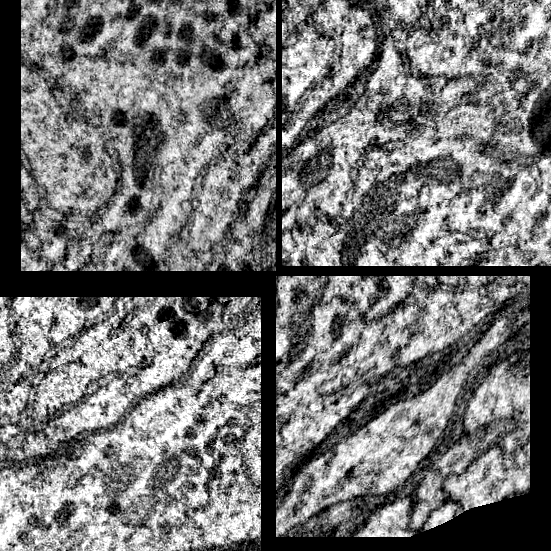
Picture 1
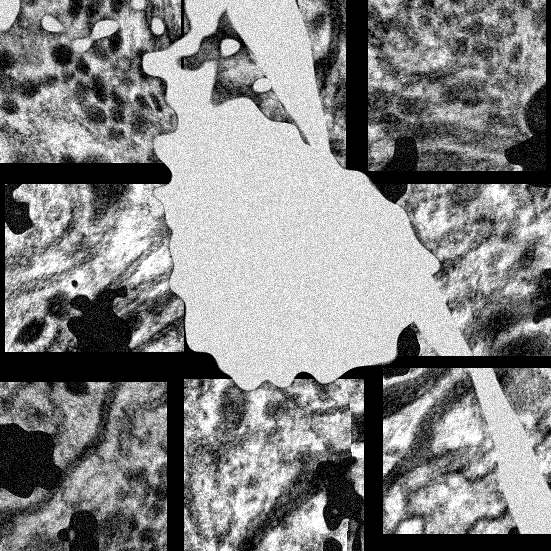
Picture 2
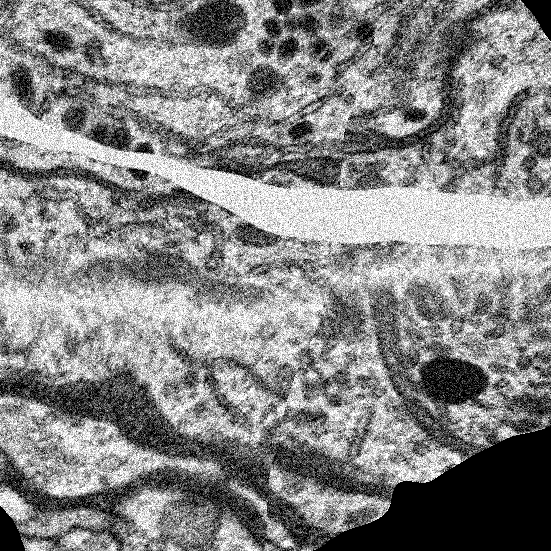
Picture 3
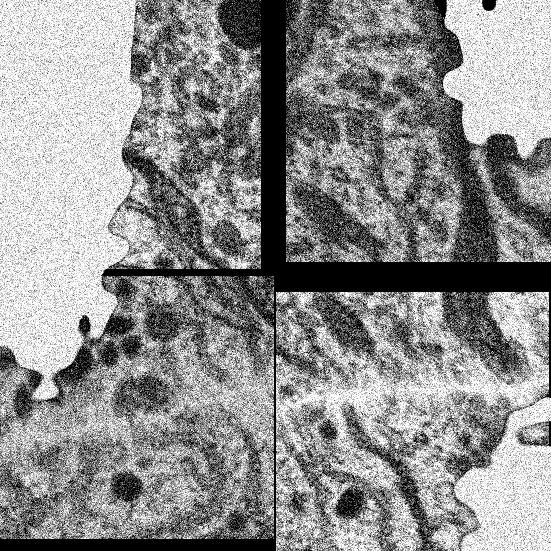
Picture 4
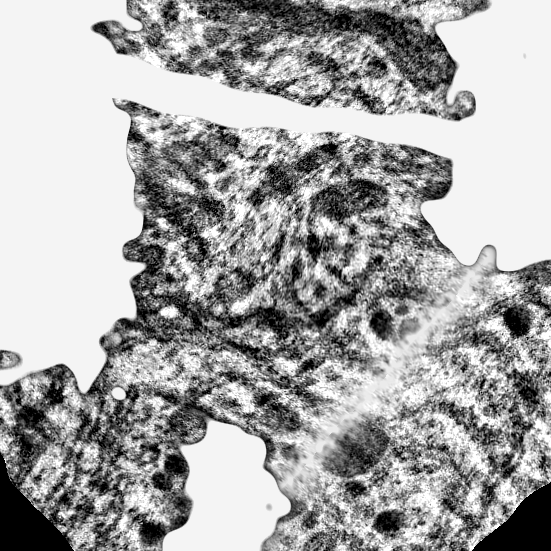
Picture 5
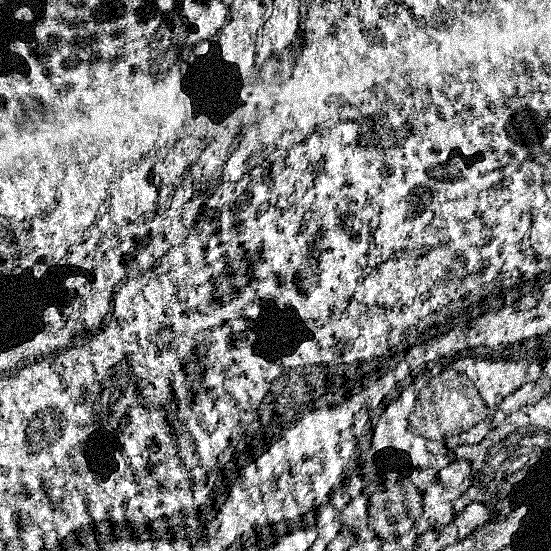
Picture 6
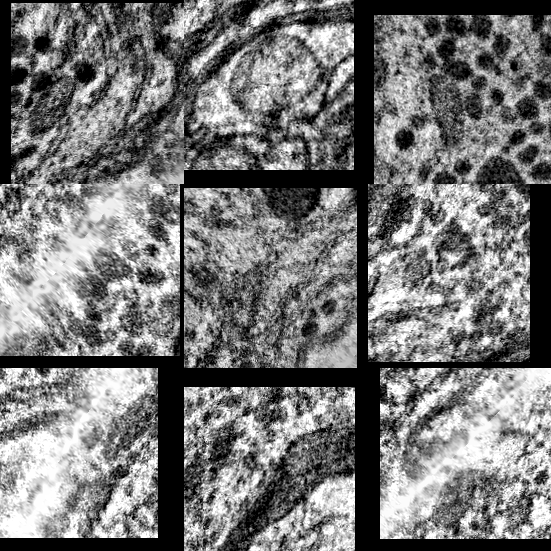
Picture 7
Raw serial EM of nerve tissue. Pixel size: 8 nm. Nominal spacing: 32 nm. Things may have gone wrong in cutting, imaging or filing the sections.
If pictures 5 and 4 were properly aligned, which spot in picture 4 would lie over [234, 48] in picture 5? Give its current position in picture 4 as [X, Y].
[403, 103]

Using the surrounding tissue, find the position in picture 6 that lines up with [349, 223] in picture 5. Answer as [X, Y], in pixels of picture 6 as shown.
[217, 265]

